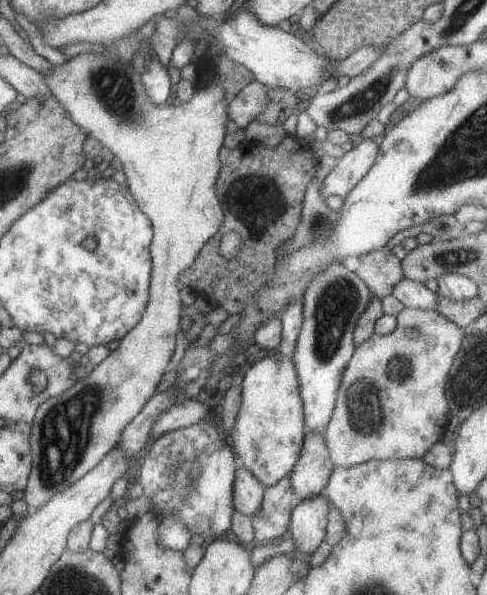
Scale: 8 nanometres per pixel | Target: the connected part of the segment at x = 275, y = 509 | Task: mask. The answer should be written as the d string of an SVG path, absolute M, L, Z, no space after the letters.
M290 473L273 485L264 486L261 507L254 513L252 526L256 541L281 537L290 527L293 508L300 502Z

